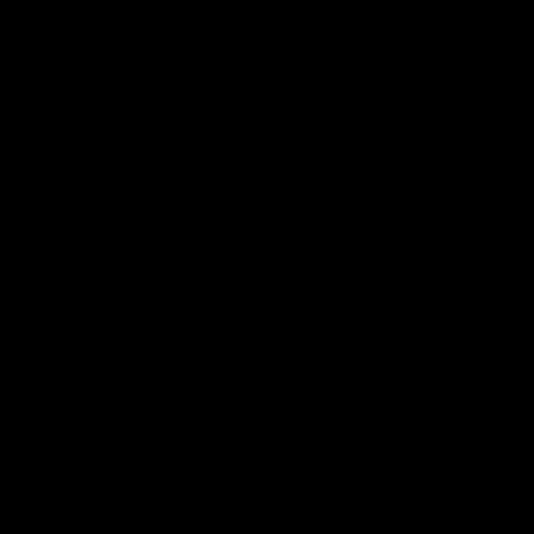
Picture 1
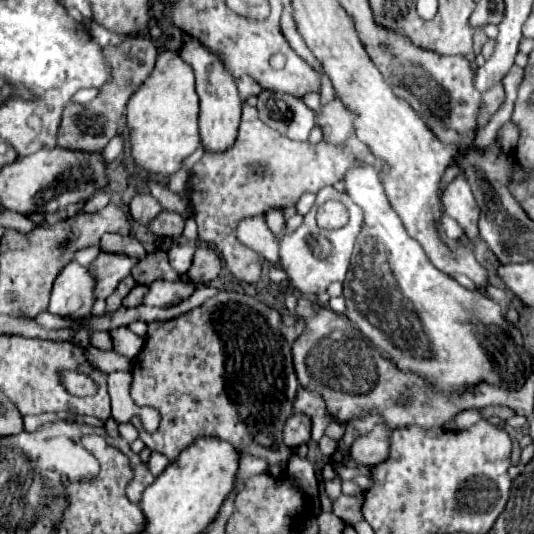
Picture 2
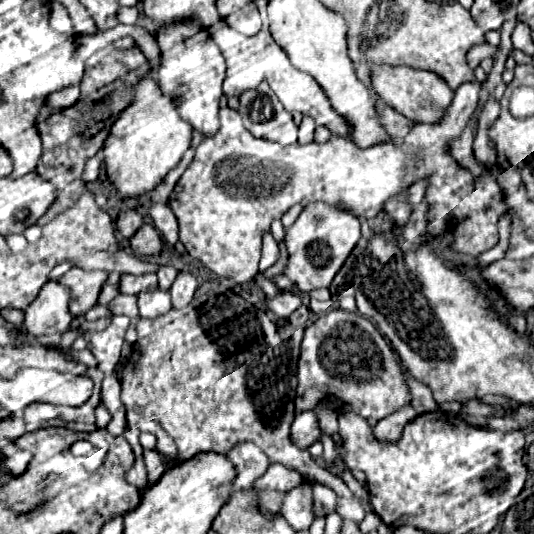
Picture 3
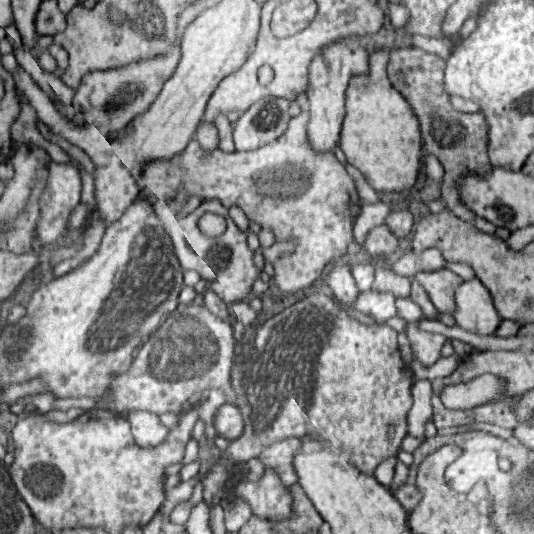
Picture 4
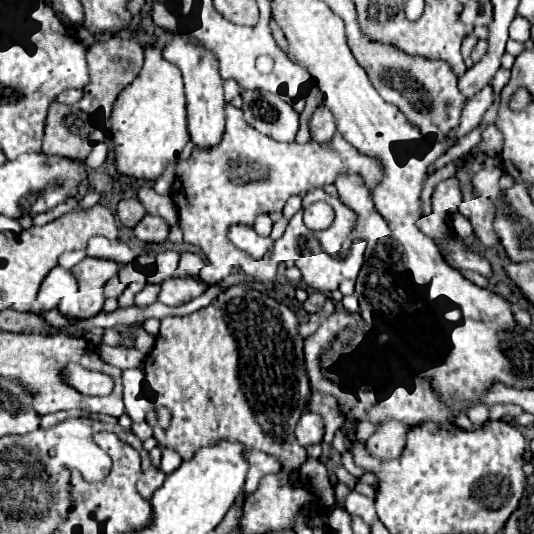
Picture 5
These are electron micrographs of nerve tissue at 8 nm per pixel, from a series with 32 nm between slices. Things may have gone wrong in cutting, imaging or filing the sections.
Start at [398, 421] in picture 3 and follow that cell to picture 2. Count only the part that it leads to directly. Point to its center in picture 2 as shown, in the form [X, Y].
[374, 449]

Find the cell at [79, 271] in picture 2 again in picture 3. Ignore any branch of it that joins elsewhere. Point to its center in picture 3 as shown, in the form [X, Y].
[51, 315]

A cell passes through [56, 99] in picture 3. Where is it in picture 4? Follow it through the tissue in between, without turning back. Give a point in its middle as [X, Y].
[462, 105]

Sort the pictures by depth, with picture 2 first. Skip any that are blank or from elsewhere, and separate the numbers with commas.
2, 5, 4, 3

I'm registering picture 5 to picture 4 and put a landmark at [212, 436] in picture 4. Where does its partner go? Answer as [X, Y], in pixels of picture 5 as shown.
[325, 445]

